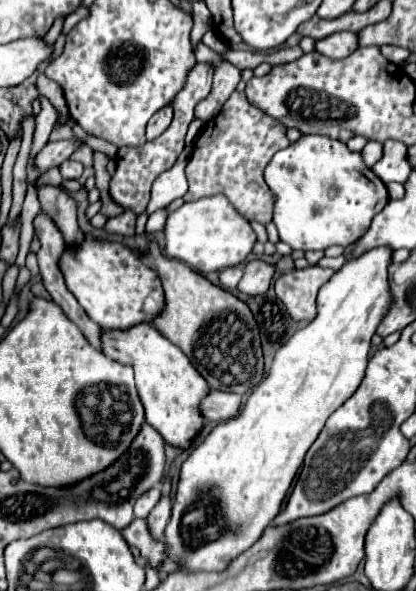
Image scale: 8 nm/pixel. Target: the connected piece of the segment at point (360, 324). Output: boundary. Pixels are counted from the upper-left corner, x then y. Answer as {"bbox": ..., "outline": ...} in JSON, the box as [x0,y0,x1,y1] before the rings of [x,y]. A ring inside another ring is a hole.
{"bbox":[164,246,394,572],"outline":[[[376,246],[366,250],[364,254],[360,254],[354,260],[348,260],[340,270],[336,270],[336,274],[326,282],[326,286],[322,286],[322,290],[318,292],[318,316],[302,330],[298,330],[274,356],[270,374],[252,390],[248,402],[244,404],[240,416],[228,420],[228,422],[220,422],[204,442],[200,442],[188,456],[188,460],[182,464],[182,472],[180,472],[180,482],[178,482],[178,490],[176,490],[176,498],[174,498],[174,506],[172,506],[172,518],[164,530],[164,544],[166,544],[166,556],[174,558],[180,570],[186,572],[222,572],[226,570],[226,566],[230,566],[230,562],[234,558],[238,558],[238,554],[242,554],[244,550],[248,550],[254,542],[258,542],[258,538],[264,534],[264,528],[274,520],[274,516],[280,512],[280,506],[286,498],[286,492],[298,472],[298,468],[304,462],[304,456],[308,452],[308,448],[312,446],[312,442],[316,440],[316,436],[320,434],[320,430],[324,428],[324,422],[328,420],[328,416],[338,410],[342,406],[344,400],[348,400],[354,390],[358,388],[358,384],[364,378],[364,370],[368,364],[368,352],[370,352],[370,340],[376,334],[382,318],[386,318],[386,314],[390,312],[390,306],[394,304],[394,296],[390,290],[390,282],[388,282],[388,266],[392,262],[392,250],[388,246]],[[198,494],[214,494],[214,498],[218,498],[218,510],[222,510],[222,522],[226,522],[226,530],[222,530],[222,534],[218,538],[214,538],[214,542],[194,542],[194,530],[186,530],[186,526],[182,526],[182,514],[186,514],[186,510],[190,510],[190,506],[194,506],[194,502],[198,500]]]}

